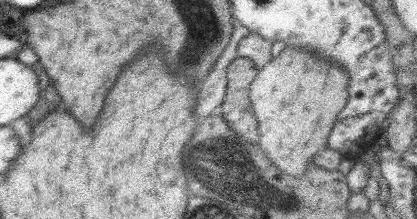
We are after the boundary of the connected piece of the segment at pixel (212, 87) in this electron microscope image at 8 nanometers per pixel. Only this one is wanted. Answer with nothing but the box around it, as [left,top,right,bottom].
[193,20,249,122]

